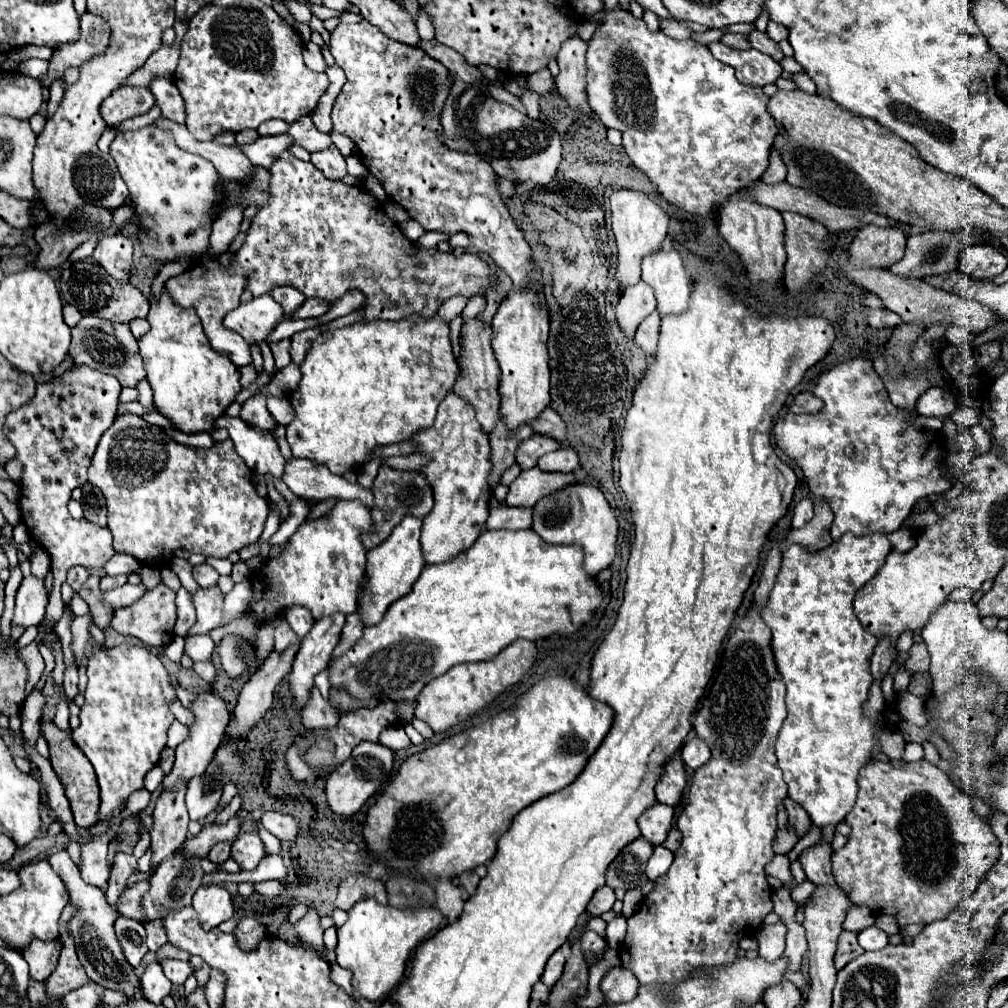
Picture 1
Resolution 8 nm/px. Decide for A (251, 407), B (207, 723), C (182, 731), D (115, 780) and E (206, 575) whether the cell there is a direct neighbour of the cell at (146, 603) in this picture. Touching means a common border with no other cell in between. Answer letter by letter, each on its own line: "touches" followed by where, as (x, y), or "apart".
A: apart
B: apart
C: apart
D: touches (146, 646)
E: apart

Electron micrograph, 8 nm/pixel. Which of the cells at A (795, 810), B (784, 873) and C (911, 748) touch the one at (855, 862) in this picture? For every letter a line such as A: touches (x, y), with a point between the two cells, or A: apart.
A: apart
B: apart
C: touches (915, 761)

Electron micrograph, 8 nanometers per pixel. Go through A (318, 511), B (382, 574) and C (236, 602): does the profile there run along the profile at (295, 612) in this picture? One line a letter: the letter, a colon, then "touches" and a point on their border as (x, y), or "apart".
A: apart
B: apart
C: apart

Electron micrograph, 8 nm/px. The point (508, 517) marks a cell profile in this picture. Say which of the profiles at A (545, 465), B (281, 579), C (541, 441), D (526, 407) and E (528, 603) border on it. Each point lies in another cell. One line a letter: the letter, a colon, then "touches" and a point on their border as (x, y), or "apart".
A: apart
B: apart
C: apart
D: apart
E: touches (507, 529)

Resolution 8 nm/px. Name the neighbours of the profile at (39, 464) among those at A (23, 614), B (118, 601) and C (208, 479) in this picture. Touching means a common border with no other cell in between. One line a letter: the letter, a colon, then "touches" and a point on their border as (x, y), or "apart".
A: touches (45, 609)
B: apart
C: touches (96, 447)

